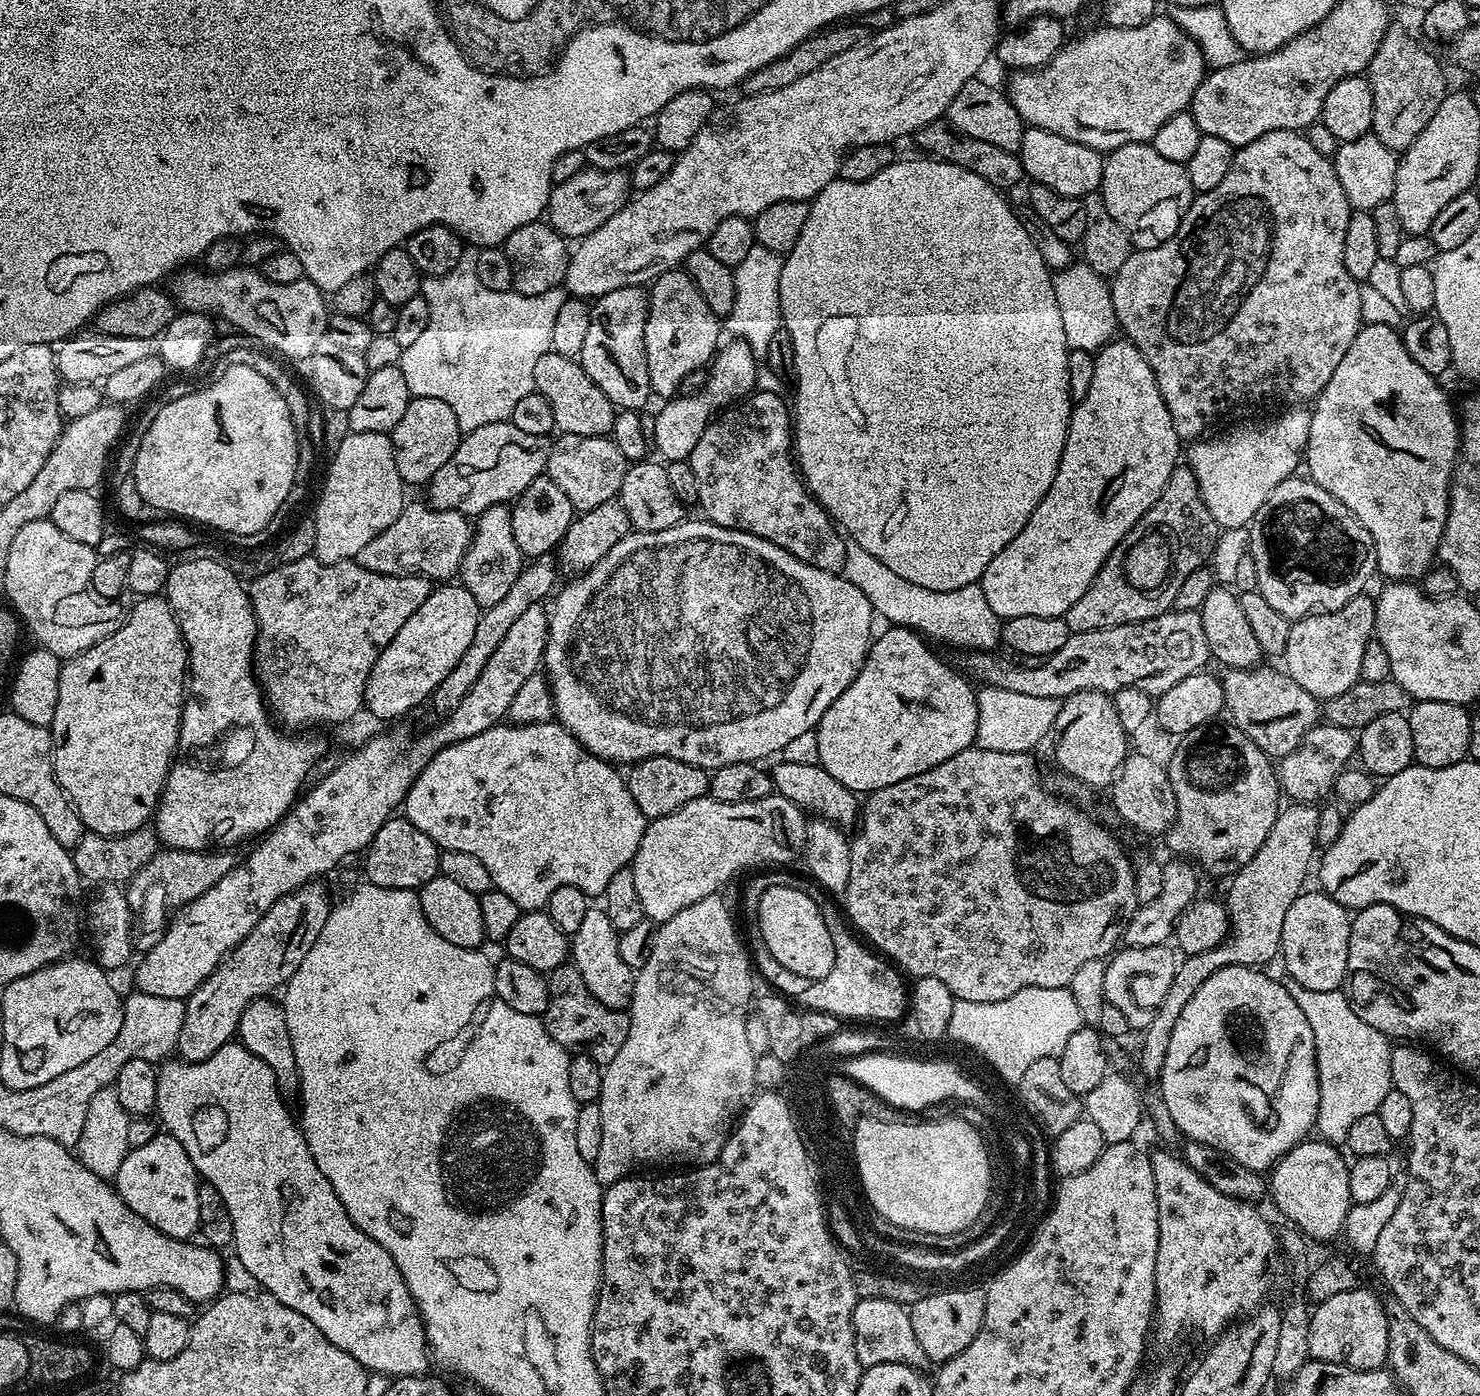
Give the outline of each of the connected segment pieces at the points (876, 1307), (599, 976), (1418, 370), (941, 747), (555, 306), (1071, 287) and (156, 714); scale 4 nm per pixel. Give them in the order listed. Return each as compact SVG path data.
M873 1296L857 1299L852 1325L854 1326L854 1346L861 1369L879 1364L905 1364L917 1370L929 1367L929 1358L922 1350L922 1346L918 1346L912 1318L905 1305Z
M589 907L582 926L570 937L570 960L582 974L582 982L602 1002L611 1008L627 1009L632 1002L632 985L634 969L622 962L622 954L618 954L620 933L616 931L614 922L610 922L608 913L603 907Z
M1364 324L1359 334L1350 342L1350 350L1346 350L1346 355L1342 357L1342 362L1338 362L1338 370L1330 374L1330 382L1320 391L1310 411L1312 421L1310 422L1310 434L1308 435L1308 447L1306 449L1307 475L1326 494L1338 498L1346 510L1360 525L1368 531L1372 539L1372 550L1374 553L1374 564L1380 572L1392 582L1412 582L1423 577L1426 569L1433 563L1440 547L1440 539L1444 533L1444 523L1448 513L1448 490L1454 475L1454 469L1458 463L1458 453L1460 451L1460 426L1458 423L1458 412L1452 409L1452 404L1448 401L1446 393L1440 389L1441 381L1437 377L1426 374L1410 354L1406 354L1404 337L1395 327L1390 325Z
M892 626L888 629L889 632L875 637L862 670L854 682L842 690L830 710L822 714L814 729L820 765L838 778L842 786L857 794L871 794L882 790L882 786L894 786L894 782L914 778L914 774L922 774L946 762L946 758L954 758L954 754L973 747L976 739L977 689L971 688L950 665L934 656L911 627Z
M466 250L452 270L423 281L422 295L430 310L426 330L422 330L414 346L406 346L400 354L399 365L402 374L406 374L408 389L413 396L442 398L442 402L454 410L454 418L458 418L458 426L464 434L499 420L508 420L516 403L535 389L534 366L538 358L552 351L554 317L562 306L560 287L537 296L523 296L515 290L486 290L486 286L478 282L476 252Z
M1073 262L1053 275L1052 285L1054 298L1058 298L1058 311L1062 313L1062 330L1066 330L1066 342L1069 349L1077 348L1095 354L1117 335L1118 325L1109 281L1098 275L1091 266L1083 262Z
M163 595L146 596L135 601L132 609L127 609L120 624L102 642L90 646L81 656L71 657L60 669L58 682L58 706L54 710L54 719L50 725L52 733L52 765L56 768L56 780L68 793L69 800L78 810L85 829L97 832L99 836L125 836L131 832L139 832L144 824L153 819L156 805L160 803L160 793L164 791L164 783L168 780L168 771L172 769L172 761L176 759L176 743L180 741L180 718L184 714L186 703L186 677L188 676L188 650L176 621L176 615Z

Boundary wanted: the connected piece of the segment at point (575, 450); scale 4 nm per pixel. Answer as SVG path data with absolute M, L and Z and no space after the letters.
M565 432L551 441L546 475L561 488L566 498L570 498L573 509L581 513L594 510L594 506L602 506L602 502L607 500L617 499L629 467L629 460L608 436L583 436Z

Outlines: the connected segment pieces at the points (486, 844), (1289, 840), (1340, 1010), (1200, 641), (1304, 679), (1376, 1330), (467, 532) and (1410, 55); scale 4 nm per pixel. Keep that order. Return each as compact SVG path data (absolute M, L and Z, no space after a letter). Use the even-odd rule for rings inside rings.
M501 722L495 728L487 728L485 732L480 732L476 736L460 740L456 744L449 744L433 760L429 760L422 774L418 774L418 778L412 783L412 789L403 802L402 812L411 824L418 826L422 834L426 834L436 843L437 848L446 852L462 850L466 854L474 854L474 858L481 860L482 866L490 870L493 889L506 894L506 898L514 898L514 902L521 910L540 910L547 905L550 894L554 894L558 886L578 886L578 890L582 890L590 898L603 897L606 886L610 886L610 878L614 878L618 870L629 867L635 858L638 846L642 842L646 821L642 810L638 810L638 802L634 802L630 794L625 777L619 776L615 770L617 771L609 761L601 760L593 752L588 751L559 722L515 726Z
M1289 803L1276 813L1274 826L1270 826L1270 834L1266 834L1266 842L1258 846L1258 854L1250 858L1250 862L1239 865L1235 869L1236 877L1228 888L1226 911L1230 921L1230 935L1219 946L1208 952L1199 952L1193 956L1184 956L1177 963L1174 982L1170 982L1170 990L1166 998L1156 1008L1154 1018L1148 1028L1143 1029L1144 1045L1140 1048L1138 1068L1152 1078L1159 1077L1162 1062L1166 1060L1166 1046L1170 1046L1170 1034L1174 1034L1174 1022L1178 1022L1178 1014L1198 994L1198 986L1210 978L1218 970L1226 966L1242 966L1243 968L1260 968L1268 966L1272 959L1281 955L1280 939L1282 938L1282 922L1290 906L1305 887L1304 875L1308 867L1313 867L1312 851L1316 848L1316 827L1320 824L1320 812L1316 804Z
M1285 975L1284 989L1298 1002L1310 1030L1314 1030L1316 1069L1320 1079L1320 1109L1316 1115L1315 1131L1329 1144L1344 1144L1350 1126L1365 1114L1379 1112L1382 1098L1393 1091L1392 1050L1393 1041L1382 1035L1370 1022L1362 1022L1354 1014L1352 1003L1343 991L1306 990L1293 976Z
M1169 610L1161 616L1155 616L1142 622L1130 622L1122 626L1110 626L1106 630L1090 630L1089 632L1073 632L1060 650L1051 656L1041 659L1038 666L1028 668L1023 662L1003 664L994 660L990 654L976 654L972 657L972 668L976 676L985 685L1002 690L1010 690L1014 694L1030 694L1034 698L1054 698L1063 701L1079 692L1107 692L1114 694L1123 688L1139 685L1140 680L1152 680L1156 676L1157 693L1162 693L1170 686L1182 682L1190 674L1201 671L1204 663L1209 663L1210 653L1206 642L1206 632L1202 630L1199 611L1180 612Z
M1368 594L1356 596L1349 604L1342 606L1337 612L1318 612L1314 616L1305 616L1295 621L1290 630L1290 638L1286 642L1286 650L1282 653L1283 667L1290 678L1302 686L1317 701L1326 702L1354 686L1360 680L1362 670L1362 654L1366 651L1369 640L1373 639L1376 626L1376 602Z
M1357 1286L1342 1294L1334 1294L1334 1298L1319 1301L1311 1309L1308 1355L1313 1360L1345 1364L1358 1370L1383 1369L1388 1358L1388 1316L1384 1312L1384 1300L1370 1289Z
M405 503L397 520L362 546L355 563L387 576L419 574L433 582L451 581L460 571L460 562L472 538L469 517L463 512L445 512L424 504Z
M1389 27L1388 41L1382 48L1382 58L1384 56L1388 64L1377 63L1376 73L1370 76L1374 98L1371 135L1379 138L1382 146L1397 154L1403 153L1405 148L1412 145L1414 138L1426 130L1430 118L1434 118L1434 110L1438 110L1446 95L1444 72L1439 62L1414 41L1404 40L1407 36L1406 29Z

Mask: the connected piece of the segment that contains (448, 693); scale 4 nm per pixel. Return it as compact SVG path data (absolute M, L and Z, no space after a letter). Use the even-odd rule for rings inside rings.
M551 555L535 557L521 567L518 578L514 578L514 586L510 586L510 590L502 597L502 602L494 602L494 606L481 611L480 621L474 626L474 642L470 642L470 646L466 650L466 654L462 654L458 666L454 666L454 670L450 670L450 674L446 674L446 678L442 678L442 682L430 697L430 705L432 704L433 710L437 712L437 717L447 717L459 706L462 698L466 698L466 694L478 678L482 666L486 666L490 654L497 649L498 642L506 636L506 630L510 630L515 619L523 611L530 610L530 606L547 601L553 595L554 589L557 587L556 568L558 569L557 561Z

